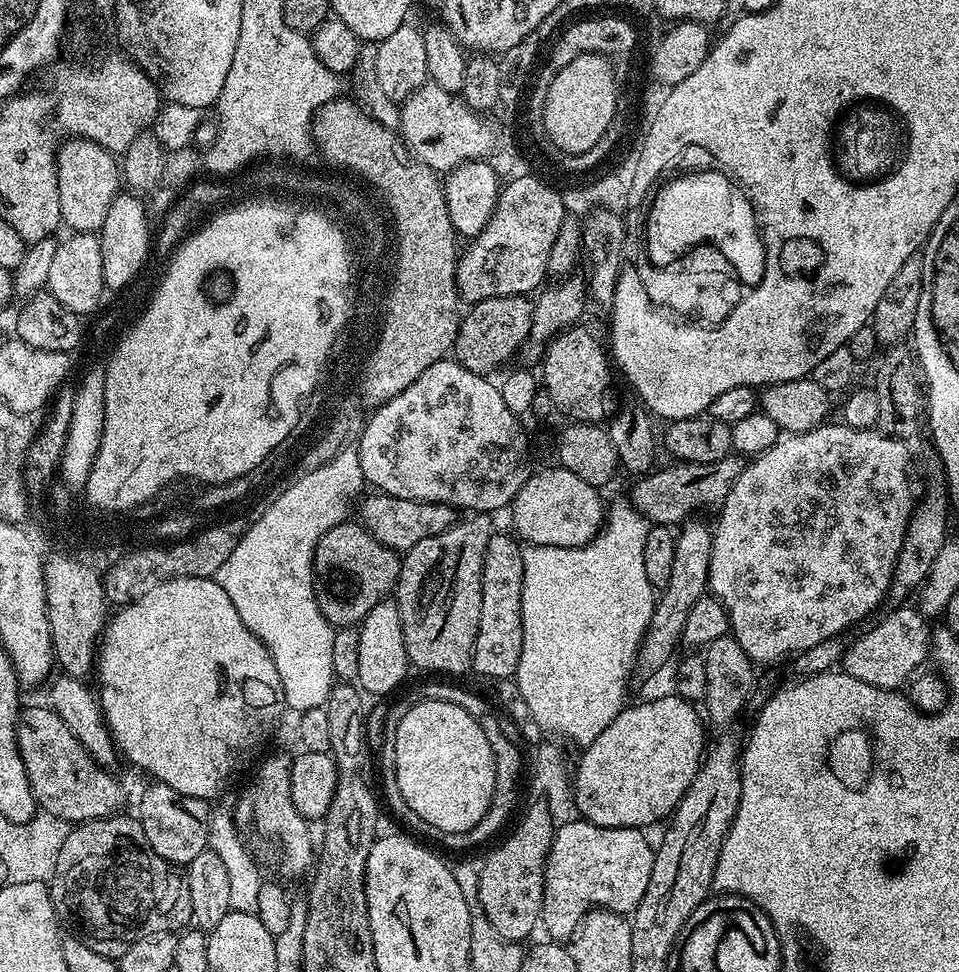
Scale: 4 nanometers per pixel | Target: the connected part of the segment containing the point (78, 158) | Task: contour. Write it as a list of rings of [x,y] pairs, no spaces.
[[[68,138],[56,149],[56,173],[58,174],[58,206],[63,227],[72,232],[99,233],[106,222],[106,214],[114,198],[122,188],[122,168],[117,157],[108,149],[87,138]]]

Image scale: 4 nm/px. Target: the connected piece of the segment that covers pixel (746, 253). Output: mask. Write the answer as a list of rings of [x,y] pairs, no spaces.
[[[715,170],[716,172],[698,172],[696,174],[688,174],[682,176],[670,183],[668,183],[660,192],[655,193],[655,200],[650,208],[648,214],[648,220],[646,222],[646,249],[644,254],[648,257],[648,260],[652,265],[656,265],[659,268],[669,265],[673,260],[677,260],[682,253],[687,252],[689,248],[696,247],[699,244],[712,244],[720,253],[726,258],[728,262],[735,268],[735,272],[739,274],[739,278],[743,285],[753,288],[756,287],[758,282],[765,276],[765,246],[763,242],[763,235],[761,229],[756,223],[755,212],[752,208],[752,204],[748,200],[748,196],[732,178],[726,175],[723,171]]]

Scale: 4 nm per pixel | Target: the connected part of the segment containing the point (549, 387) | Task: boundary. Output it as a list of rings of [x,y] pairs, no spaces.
[[[584,326],[565,328],[559,336],[555,337],[544,349],[544,355],[542,357],[542,365],[543,364],[544,380],[542,376],[542,388],[557,413],[561,412],[562,415],[569,416],[567,419],[572,422],[600,424],[601,421],[605,419],[606,414],[613,411],[612,372],[614,373],[614,368],[610,363],[609,353],[606,351],[605,345],[603,348],[603,346],[584,329]]]

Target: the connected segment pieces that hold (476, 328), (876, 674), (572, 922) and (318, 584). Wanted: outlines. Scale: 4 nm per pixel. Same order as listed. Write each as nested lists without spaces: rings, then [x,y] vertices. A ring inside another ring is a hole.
[[[528,296],[486,298],[471,305],[456,331],[454,358],[466,370],[491,377],[512,355],[525,347],[532,325],[533,301]]]
[[[908,606],[893,607],[888,613],[873,626],[869,632],[864,632],[855,637],[852,644],[842,657],[842,670],[850,678],[858,678],[858,682],[866,682],[870,686],[890,688],[893,690],[903,689],[904,683],[916,672],[916,667],[930,656],[930,627],[924,621],[924,616],[916,608]]]
[[[575,818],[569,824],[560,824],[556,829],[548,861],[544,867],[544,911],[542,928],[556,942],[571,941],[572,933],[580,924],[580,918],[593,908],[606,908],[610,912],[631,914],[635,912],[646,886],[650,886],[650,870],[654,870],[654,844],[644,837],[639,828],[607,828],[583,818]]]
[[[345,522],[326,530],[312,559],[312,589],[318,610],[322,610],[335,629],[359,625],[366,614],[370,614],[370,610],[395,589],[396,579],[400,576],[400,561],[395,548],[378,542],[359,522]]]

